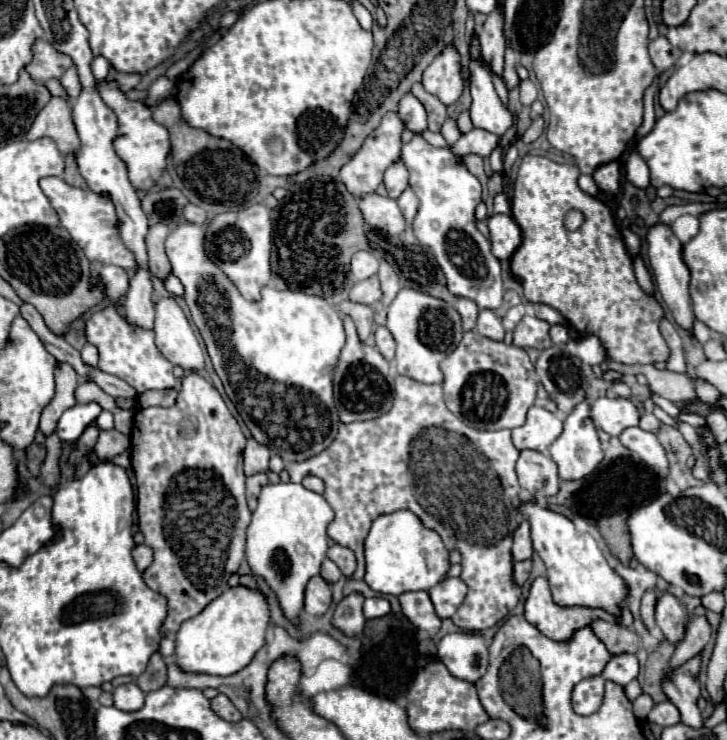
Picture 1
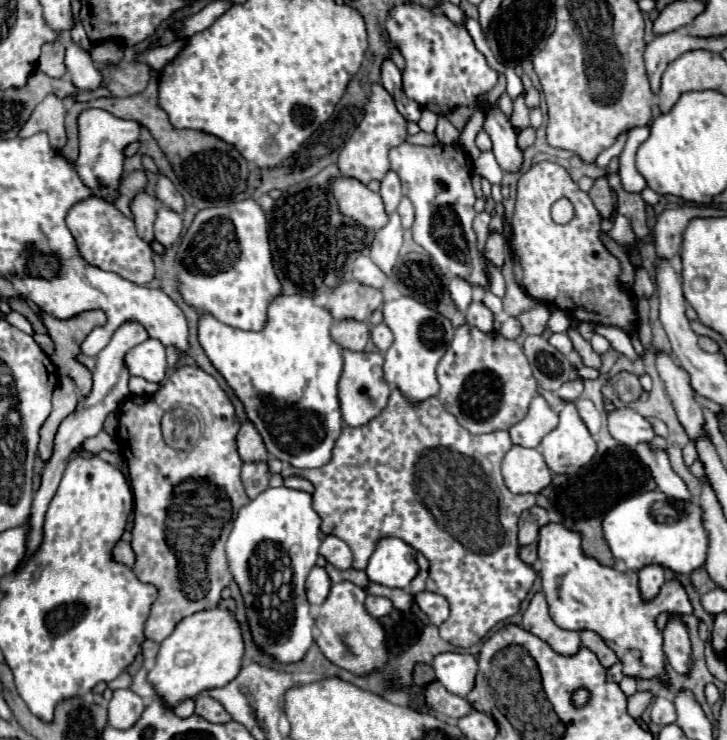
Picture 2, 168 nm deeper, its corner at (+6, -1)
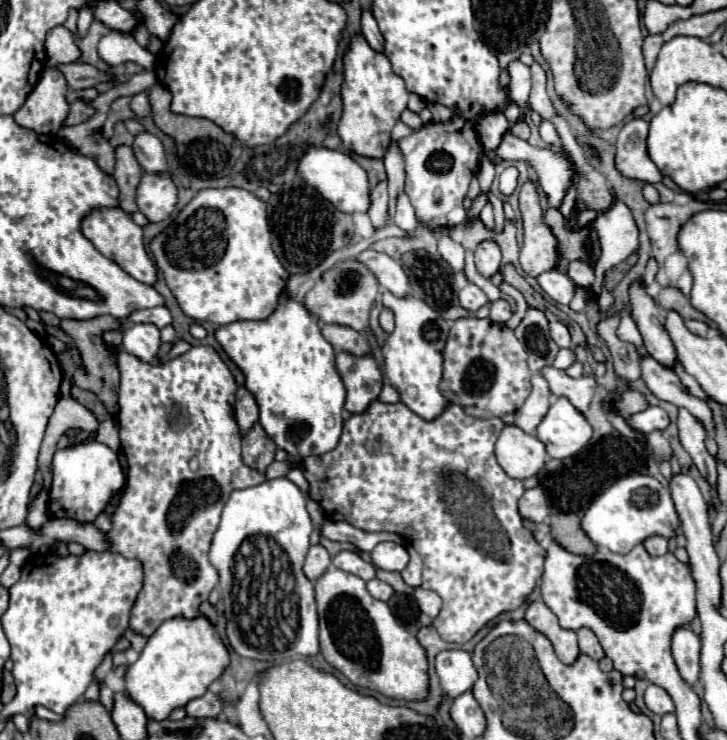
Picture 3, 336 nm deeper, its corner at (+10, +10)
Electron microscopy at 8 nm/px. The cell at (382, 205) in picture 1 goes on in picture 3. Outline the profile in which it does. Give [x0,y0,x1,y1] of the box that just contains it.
[298,148,370,214]

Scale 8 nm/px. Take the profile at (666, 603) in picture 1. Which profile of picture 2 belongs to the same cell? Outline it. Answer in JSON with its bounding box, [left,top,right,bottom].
[664,619,692,675]

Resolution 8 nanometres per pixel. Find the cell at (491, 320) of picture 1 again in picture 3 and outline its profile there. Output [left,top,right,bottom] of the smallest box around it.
[460,284,488,314]

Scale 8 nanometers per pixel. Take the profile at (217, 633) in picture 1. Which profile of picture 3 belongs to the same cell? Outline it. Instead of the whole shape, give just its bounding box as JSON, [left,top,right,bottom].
[126,616,228,720]

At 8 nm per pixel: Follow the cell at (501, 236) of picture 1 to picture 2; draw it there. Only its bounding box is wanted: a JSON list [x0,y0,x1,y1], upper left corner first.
[484,233,506,267]

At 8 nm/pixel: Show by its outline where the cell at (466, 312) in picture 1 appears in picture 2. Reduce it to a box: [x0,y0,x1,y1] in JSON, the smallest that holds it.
[450,279,472,313]

